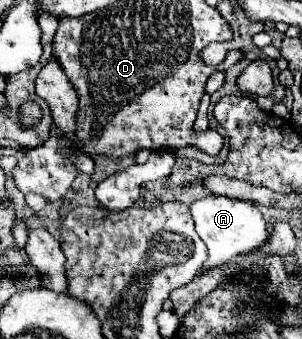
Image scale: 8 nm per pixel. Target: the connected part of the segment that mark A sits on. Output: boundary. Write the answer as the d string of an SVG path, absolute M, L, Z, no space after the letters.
M208 196L202 200L194 200L190 210L196 222L196 232L208 248L208 258L198 270L198 274L206 274L214 268L220 268L222 264L234 260L236 256L252 254L270 240L270 228L266 226L258 206L252 202L234 200L228 196Z

